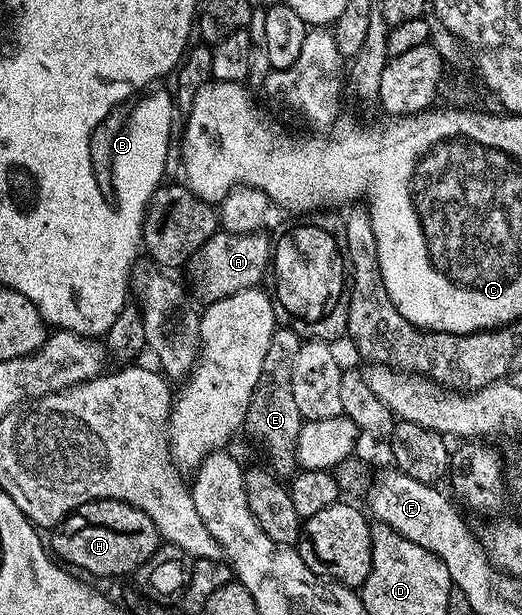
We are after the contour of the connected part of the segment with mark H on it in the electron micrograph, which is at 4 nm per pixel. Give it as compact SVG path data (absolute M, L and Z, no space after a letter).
M73 509L64 518L63 523L64 531L52 531L49 534L48 545L59 562L65 563L75 570L83 569L96 576L119 579L125 573L133 574L154 554L154 552L148 551L148 541L144 537L142 529L140 531L122 531L122 529L114 529L104 523L92 523L78 509Z

